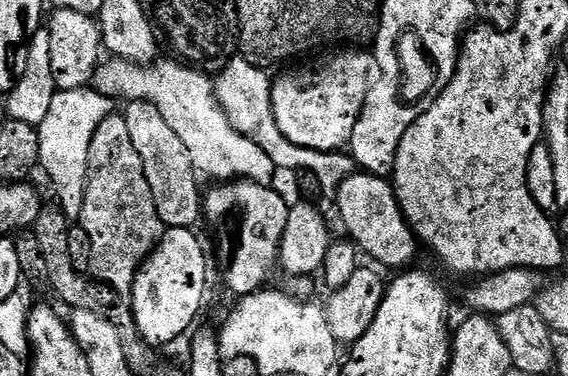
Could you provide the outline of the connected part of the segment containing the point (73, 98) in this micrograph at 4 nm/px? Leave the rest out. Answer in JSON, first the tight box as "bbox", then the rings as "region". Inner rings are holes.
{"bbox":[39,87,115,218],"region":[[[92,87],[57,91],[51,102],[47,118],[39,126],[40,167],[45,168],[51,183],[57,187],[56,199],[65,215],[70,218],[80,217],[85,208],[85,194],[89,187],[91,169],[89,166],[89,147],[97,137],[101,123],[110,119],[109,111],[115,108],[114,101]]]}

